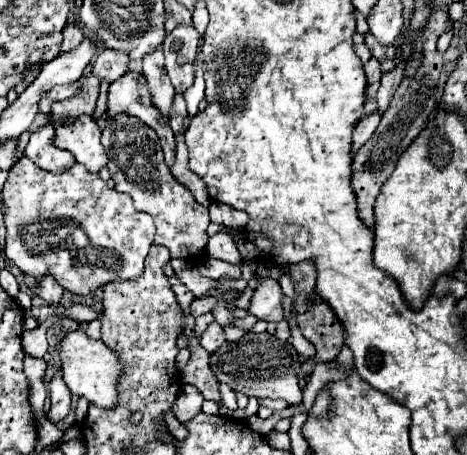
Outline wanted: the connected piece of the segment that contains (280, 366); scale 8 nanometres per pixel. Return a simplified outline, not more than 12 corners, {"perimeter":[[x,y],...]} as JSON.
{"perimeter":[[267,332],[211,354],[219,382],[295,406],[299,354]]}

